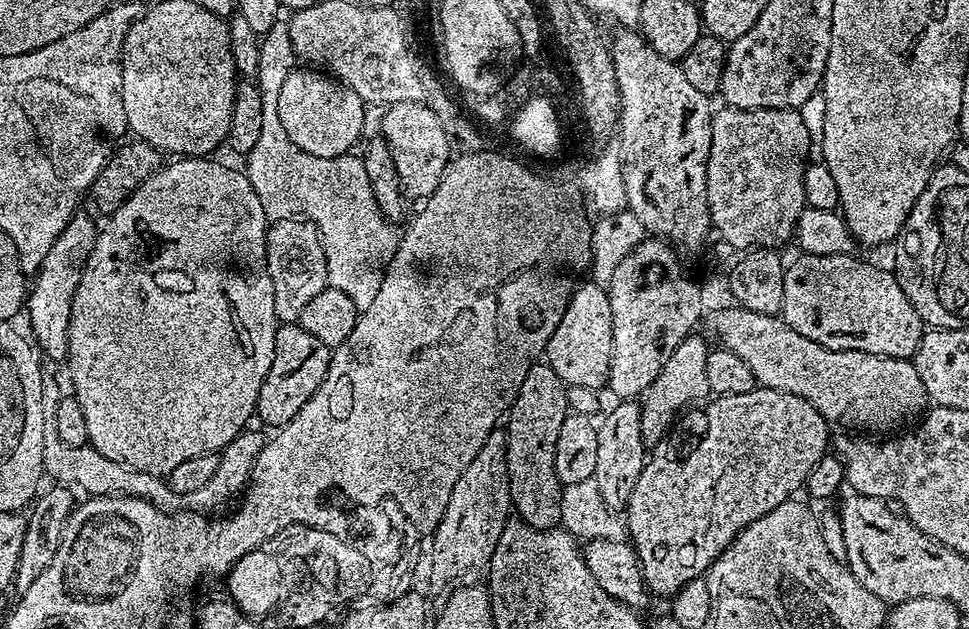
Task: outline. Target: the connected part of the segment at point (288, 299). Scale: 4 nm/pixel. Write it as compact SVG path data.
M293 218L273 223L266 238L266 254L270 282L274 286L274 314L280 324L295 324L300 319L302 309L317 294L328 287L326 254L320 231L311 220Z

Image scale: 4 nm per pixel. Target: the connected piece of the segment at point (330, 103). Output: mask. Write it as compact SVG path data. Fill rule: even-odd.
M293 70L282 85L278 93L278 122L282 122L282 130L290 137L290 142L298 146L306 154L314 158L334 158L335 156L347 156L352 148L361 143L362 118L365 102L347 85L339 82L331 75L320 70L314 72L300 72Z

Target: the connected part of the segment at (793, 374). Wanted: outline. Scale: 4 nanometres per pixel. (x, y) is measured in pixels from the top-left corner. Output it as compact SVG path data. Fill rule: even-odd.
M731 306L732 308L716 308L703 315L702 326L705 327L707 335L712 334L718 338L717 343L726 349L731 350L732 353L737 354L738 358L742 358L749 366L750 370L754 371L754 376L757 383L761 387L770 389L782 390L784 393L795 394L799 397L805 398L829 423L838 423L842 426L850 426L852 428L888 428L914 414L919 415L928 404L928 395L925 394L925 387L922 383L922 378L918 375L918 370L915 363L911 359L894 359L886 358L885 356L866 354L865 351L834 351L822 346L818 342L813 342L810 338L805 338L796 330L789 326L783 320L783 317L772 316L766 314L755 313L754 311L746 310L739 306Z

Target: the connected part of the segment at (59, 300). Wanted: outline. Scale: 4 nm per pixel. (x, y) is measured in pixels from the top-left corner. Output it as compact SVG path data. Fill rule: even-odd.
M82 214L74 215L62 230L62 234L54 238L54 246L50 246L50 254L46 254L42 266L35 276L31 277L30 287L26 292L26 316L28 312L28 324L32 327L31 339L45 357L53 356L60 361L67 357L68 319L74 302L74 290L78 290L84 263L94 246L97 231L98 224L95 224L90 217Z

